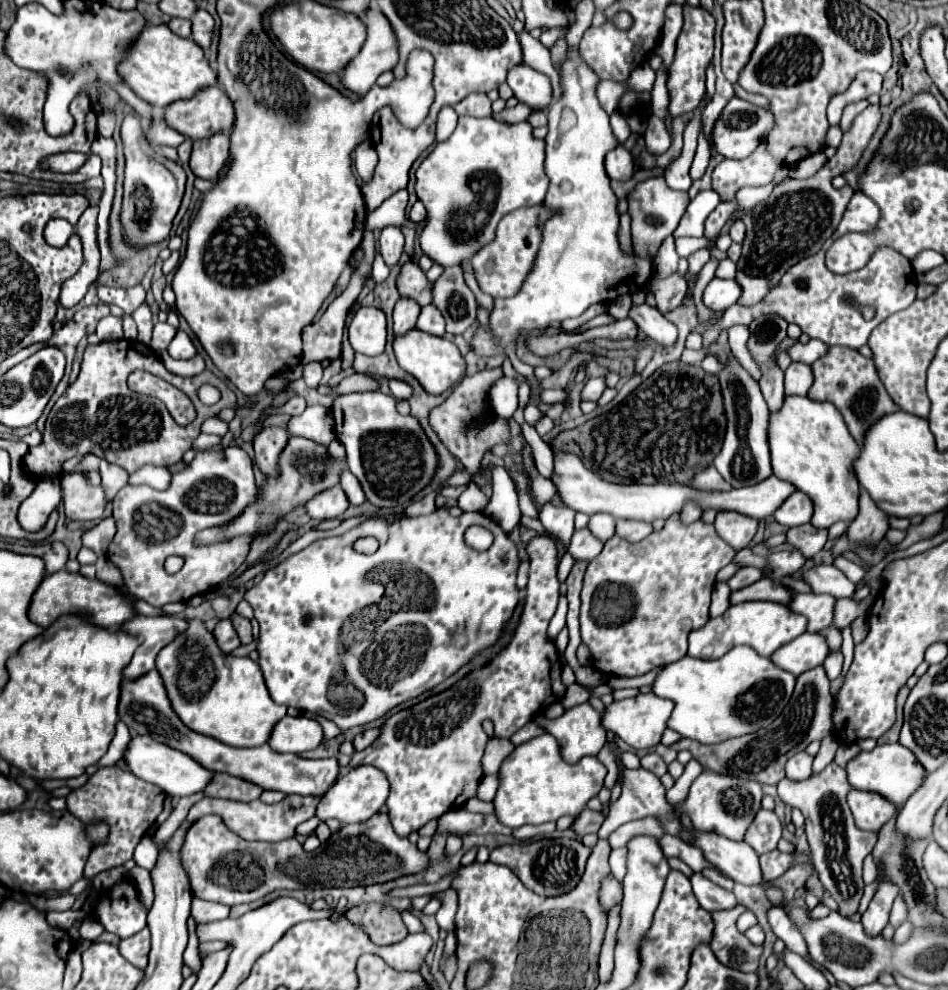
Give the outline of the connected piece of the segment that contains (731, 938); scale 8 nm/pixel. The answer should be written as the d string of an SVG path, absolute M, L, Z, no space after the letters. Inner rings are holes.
M742 904L730 908L730 912L712 912L714 934L712 934L712 952L728 968L742 972L756 972L764 946L750 944L744 934L738 932L736 920L746 912Z

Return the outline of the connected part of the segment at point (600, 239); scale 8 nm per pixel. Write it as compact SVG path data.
M568 50L568 58L562 64L560 70L560 84L562 84L562 98L552 102L548 108L548 136L546 136L546 174L550 178L550 190L546 194L544 204L558 214L550 218L544 226L542 246L536 256L536 264L532 272L526 278L526 284L520 288L520 292L514 298L498 298L494 304L494 310L490 314L488 326L478 326L472 336L472 350L478 356L490 358L498 354L516 356L516 344L522 332L530 330L542 330L548 328L554 322L564 322L566 318L578 318L590 304L602 300L612 302L616 296L620 296L620 284L626 282L634 274L634 290L642 288L646 280L652 276L652 262L642 260L636 254L624 254L618 246L616 230L618 230L618 212L614 196L610 188L610 178L604 170L604 156L612 148L618 146L608 114L600 108L596 100L596 82L598 76L582 62L578 56L578 50Z

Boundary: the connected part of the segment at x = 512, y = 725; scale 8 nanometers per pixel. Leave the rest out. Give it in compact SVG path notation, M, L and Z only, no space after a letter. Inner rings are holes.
M534 536L526 544L526 554L530 572L524 590L524 608L510 642L492 662L480 670L472 670L448 690L392 714L382 724L378 740L352 756L352 766L370 764L388 776L392 792L386 806L392 826L402 838L420 830L436 816L440 816L436 834L462 838L478 830L484 824L484 814L456 806L464 806L464 802L476 798L478 784L484 776L482 756L490 738L482 730L482 720L490 718L494 722L496 738L510 738L566 694L566 684L560 678L560 656L556 650L550 650L550 638L546 634L560 596L558 544L546 536Z

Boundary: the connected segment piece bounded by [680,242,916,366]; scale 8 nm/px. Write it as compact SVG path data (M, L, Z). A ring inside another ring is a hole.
M826 242L822 246L820 252L800 260L798 264L794 264L784 278L780 280L780 284L754 308L746 308L740 304L734 304L732 308L728 308L714 326L710 326L704 334L702 334L702 350L684 350L682 354L682 362L684 364L694 364L698 366L704 356L708 354L710 344L714 344L720 336L722 330L732 328L734 324L750 324L750 320L756 320L758 316L766 316L766 312L778 312L778 316L782 316L786 322L794 322L802 328L802 332L806 332L810 338L818 338L828 346L848 346L848 348L860 348L868 342L870 332L882 324L888 316L908 308L914 300L916 300L916 280L914 280L914 270L912 264L906 256L902 256L900 252L894 252L892 248L878 248L870 262L860 268L856 274L832 274L826 266L824 266L824 254L830 248L832 242ZM844 294L852 294L856 298L856 302L860 306L872 306L876 310L876 316L872 322L866 322L862 318L862 312L858 308L850 308L842 302Z

